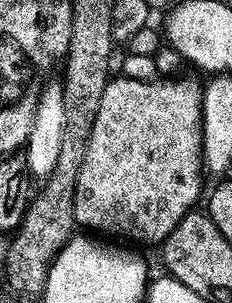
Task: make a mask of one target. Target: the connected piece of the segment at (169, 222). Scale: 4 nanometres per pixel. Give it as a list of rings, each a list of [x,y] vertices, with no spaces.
[[[118,74],[108,80],[76,178],[75,222],[79,229],[94,234],[107,232],[110,238],[127,236],[142,244],[158,246],[180,226],[181,220],[197,205],[194,203],[203,199],[203,85],[194,80],[160,79],[139,80]]]

